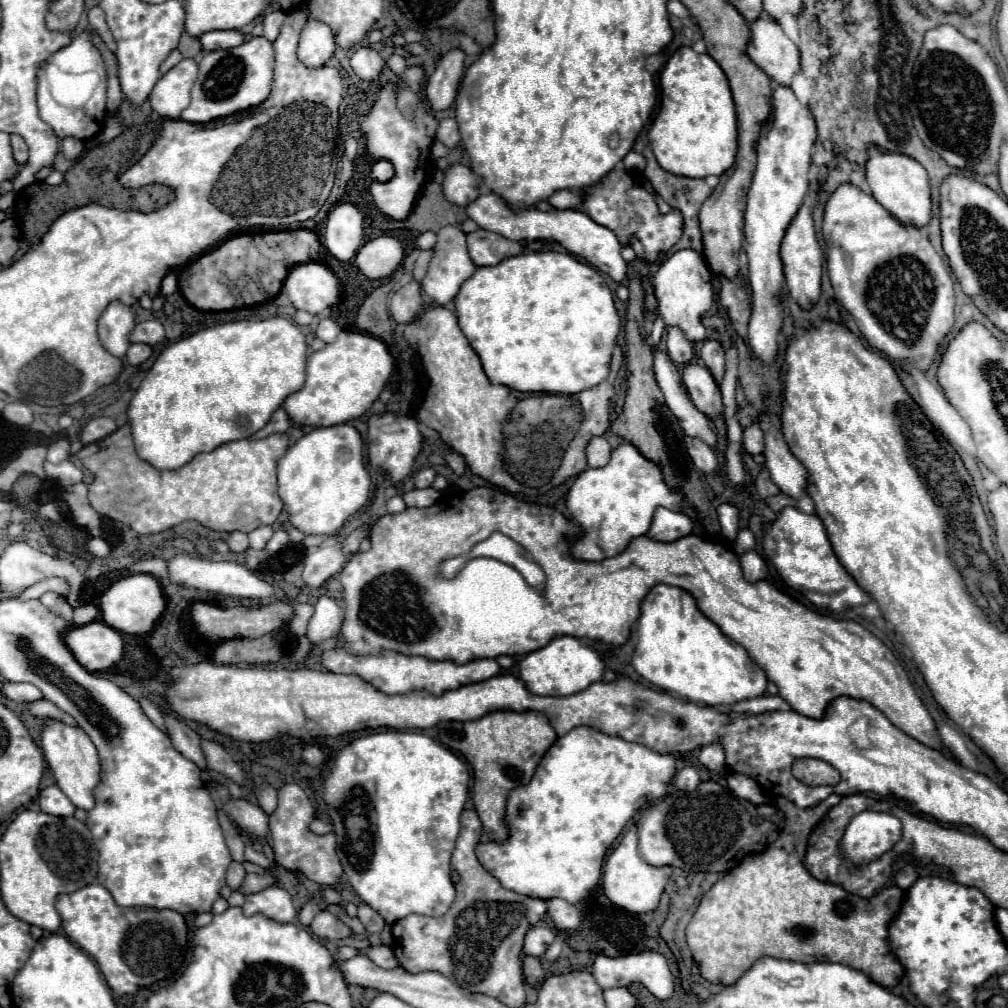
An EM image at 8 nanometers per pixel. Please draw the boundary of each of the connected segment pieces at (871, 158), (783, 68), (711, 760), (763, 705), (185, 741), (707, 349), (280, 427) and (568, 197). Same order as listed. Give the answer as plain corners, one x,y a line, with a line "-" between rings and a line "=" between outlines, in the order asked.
872,147
868,151
866,179
870,185
872,197
896,219
900,219
900,223
914,225
914,227
924,227
930,223
932,219
930,183
928,183
928,173
924,171
924,167
920,167
920,163
916,163
914,159
908,159
906,155
888,153
888,151
880,151
878,147
=
762,15
750,23
752,39
748,45
748,57
776,83
790,87
794,75
800,71
800,53
794,41
790,41
780,25
=
712,743
712,745
706,745
702,751
700,751
700,763
704,767
708,767
710,771
716,771
716,773
724,773
726,771
726,761
724,761
724,749
718,745
718,743
=
762,695
756,699
746,699
740,701
732,707
728,707
728,711
740,711
740,713
764,713
764,711
778,711
782,707
782,697
778,695
=
166,715
166,727
168,727
168,733
170,733
170,739
172,739
172,745
186,757
190,759
192,763
196,763
200,769
206,769
206,757
204,757
204,751
200,747
200,737
198,733
194,733
188,725
184,725
178,717
170,717
=
706,341
704,347
702,347
702,353
700,353
704,365
710,369
714,381
720,385
722,383
722,377
724,377
724,371
726,371
726,361
724,361
724,349
718,341
=
280,407
280,409
272,415
272,419
268,421
268,425
262,427
254,437
256,437
256,439
264,439
264,437
268,437
268,435
272,435
272,433
286,433
288,427
290,427
288,421
290,421
290,417
288,417
286,411
=
556,191
554,195
548,197
548,203
554,207
554,209
572,209
576,205
580,205
582,201
582,193
578,191

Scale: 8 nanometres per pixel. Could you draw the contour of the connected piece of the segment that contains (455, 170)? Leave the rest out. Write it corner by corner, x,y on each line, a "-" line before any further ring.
452,165
444,177
444,197
458,205
466,207
480,195
480,179
466,165

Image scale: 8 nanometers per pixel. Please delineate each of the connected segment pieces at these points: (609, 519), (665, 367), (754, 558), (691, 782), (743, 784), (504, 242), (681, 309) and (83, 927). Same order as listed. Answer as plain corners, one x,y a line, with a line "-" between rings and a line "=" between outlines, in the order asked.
622,443
612,451
606,467
586,469
568,489
566,509
570,511
570,521
582,529
582,535
570,541
570,555
576,561
602,561
622,553
632,539
646,535
656,507
662,505
682,511
684,499
668,489
660,467
644,459
630,443
=
652,347
654,353
654,373
656,373
656,381
664,393
664,402
670,411
674,413
674,417
678,419
680,427
692,435
692,437
700,437
704,439
708,445
716,445
716,435
712,433
708,419
692,405
686,387
680,379
680,371
676,367
676,363
668,357
668,353
664,353
660,347
=
754,551
744,553
740,557
740,565
742,565
742,571
744,571
744,579
748,579
748,583
758,583
758,581
766,579
766,575
768,575
766,561
=
684,767
676,773
674,777
674,785
682,791
694,791
698,785
700,785
700,777
698,777
698,771
694,767
=
730,773
730,775
726,777
726,781
728,781
728,787
730,787
740,799
746,799
746,801
756,803
756,805
766,803
764,793
762,793
762,789
758,787
758,783
756,783
754,779
750,779
750,777
746,777
746,775
=
484,229
468,233
466,239
468,239
470,257
478,267
498,265
502,259
514,257
522,251
522,247
516,241
504,239
502,235
496,235
492,231
484,231
=
682,249
670,255
662,267
654,275
654,295
658,301
656,313
666,321
668,327
680,327
690,341
704,341
706,329
702,325
702,315
712,307
714,293
712,293
712,273
704,263
704,257
692,249
=
94,883
74,893
58,895
56,909
70,941
82,947
98,963
116,997
136,997
142,987
172,979
180,969
184,951
188,959
188,925
178,911
118,907
110,891

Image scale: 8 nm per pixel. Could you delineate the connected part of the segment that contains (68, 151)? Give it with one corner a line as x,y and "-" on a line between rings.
66,137
66,139
62,139
62,151
64,151
66,159
78,159
84,149
86,149
86,147
84,147
84,141
80,141
80,139
76,139
76,137

